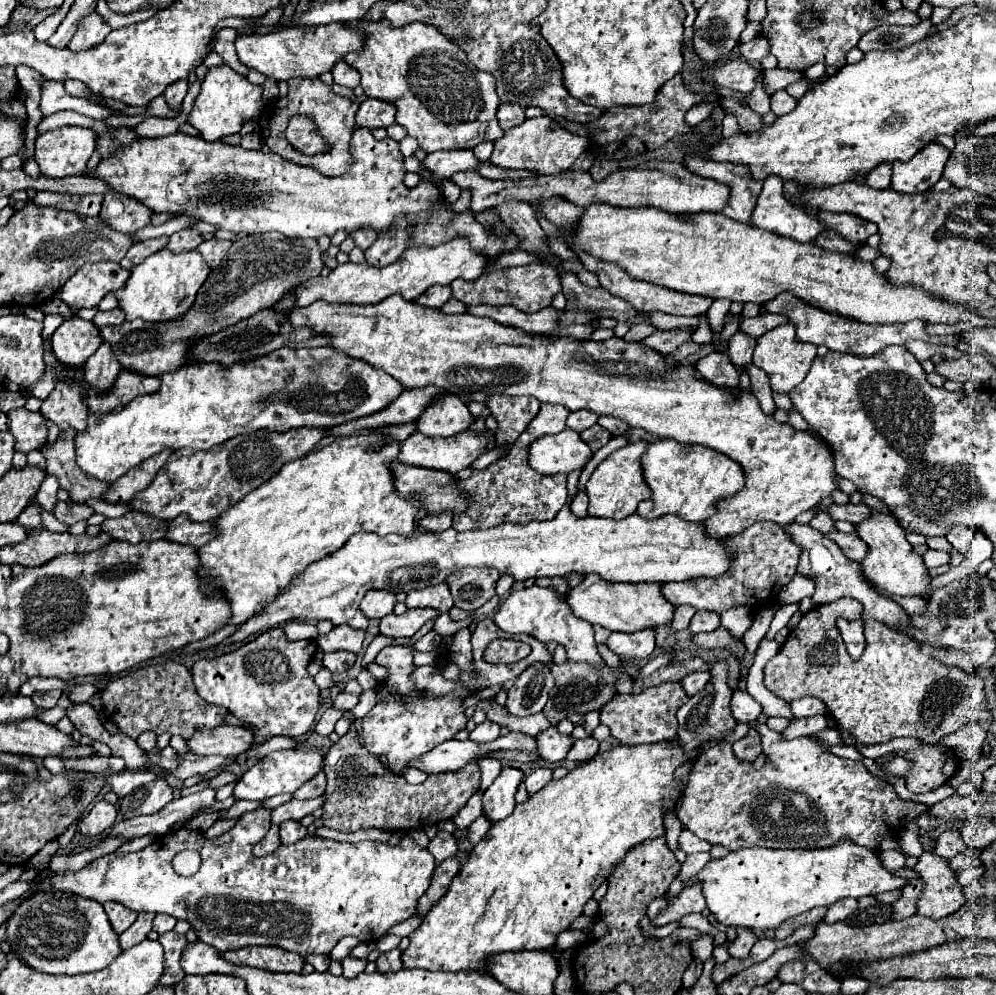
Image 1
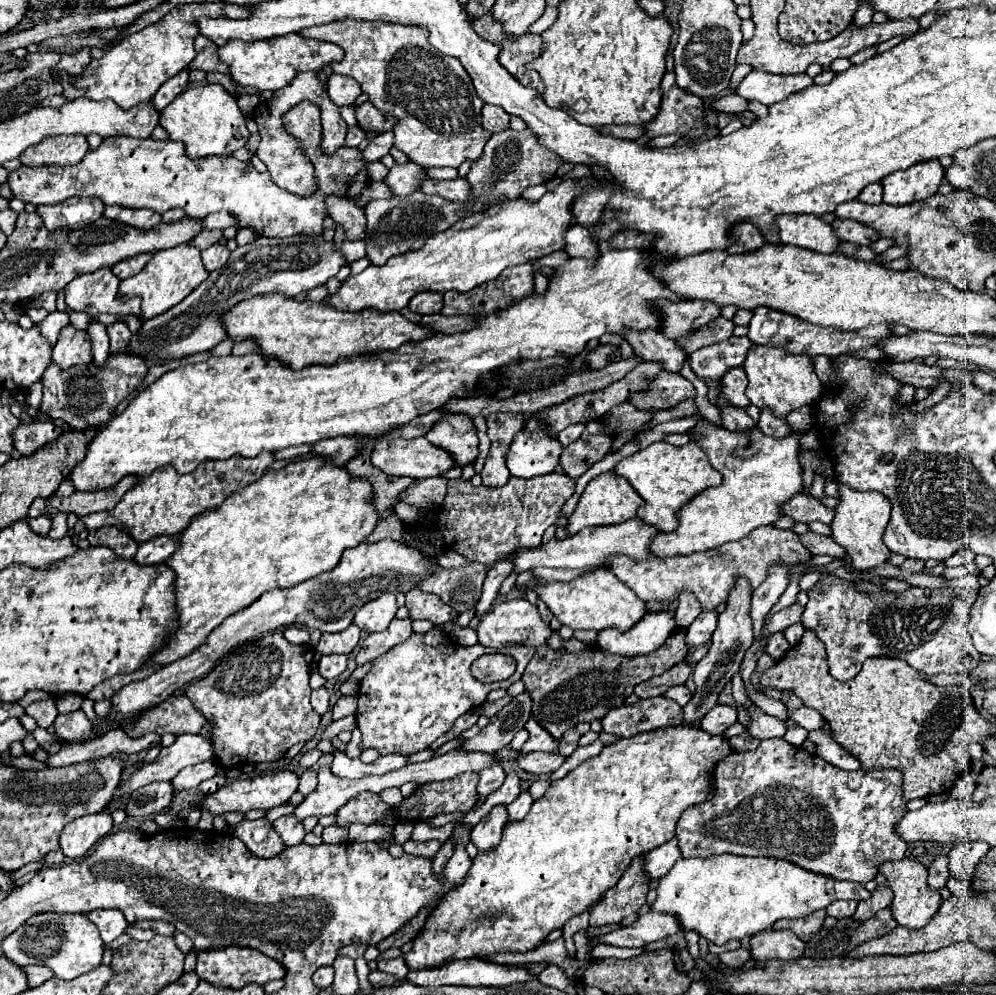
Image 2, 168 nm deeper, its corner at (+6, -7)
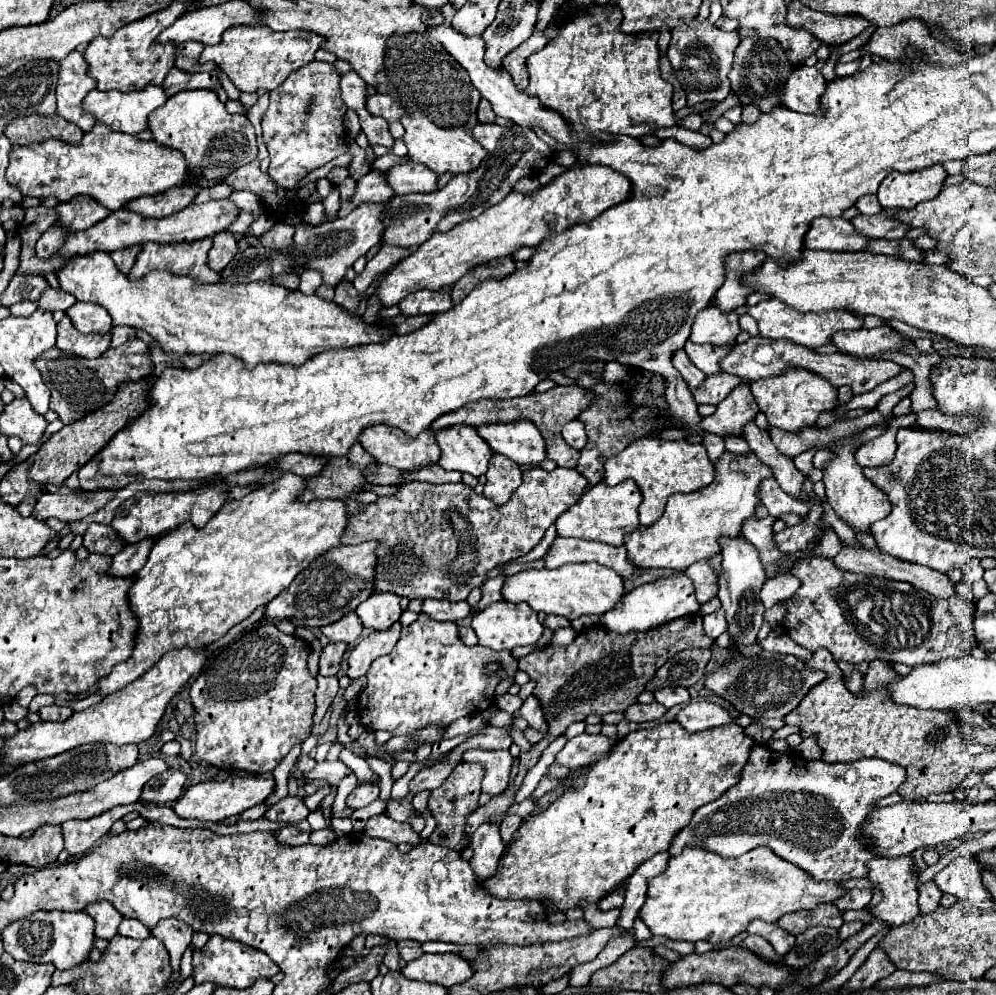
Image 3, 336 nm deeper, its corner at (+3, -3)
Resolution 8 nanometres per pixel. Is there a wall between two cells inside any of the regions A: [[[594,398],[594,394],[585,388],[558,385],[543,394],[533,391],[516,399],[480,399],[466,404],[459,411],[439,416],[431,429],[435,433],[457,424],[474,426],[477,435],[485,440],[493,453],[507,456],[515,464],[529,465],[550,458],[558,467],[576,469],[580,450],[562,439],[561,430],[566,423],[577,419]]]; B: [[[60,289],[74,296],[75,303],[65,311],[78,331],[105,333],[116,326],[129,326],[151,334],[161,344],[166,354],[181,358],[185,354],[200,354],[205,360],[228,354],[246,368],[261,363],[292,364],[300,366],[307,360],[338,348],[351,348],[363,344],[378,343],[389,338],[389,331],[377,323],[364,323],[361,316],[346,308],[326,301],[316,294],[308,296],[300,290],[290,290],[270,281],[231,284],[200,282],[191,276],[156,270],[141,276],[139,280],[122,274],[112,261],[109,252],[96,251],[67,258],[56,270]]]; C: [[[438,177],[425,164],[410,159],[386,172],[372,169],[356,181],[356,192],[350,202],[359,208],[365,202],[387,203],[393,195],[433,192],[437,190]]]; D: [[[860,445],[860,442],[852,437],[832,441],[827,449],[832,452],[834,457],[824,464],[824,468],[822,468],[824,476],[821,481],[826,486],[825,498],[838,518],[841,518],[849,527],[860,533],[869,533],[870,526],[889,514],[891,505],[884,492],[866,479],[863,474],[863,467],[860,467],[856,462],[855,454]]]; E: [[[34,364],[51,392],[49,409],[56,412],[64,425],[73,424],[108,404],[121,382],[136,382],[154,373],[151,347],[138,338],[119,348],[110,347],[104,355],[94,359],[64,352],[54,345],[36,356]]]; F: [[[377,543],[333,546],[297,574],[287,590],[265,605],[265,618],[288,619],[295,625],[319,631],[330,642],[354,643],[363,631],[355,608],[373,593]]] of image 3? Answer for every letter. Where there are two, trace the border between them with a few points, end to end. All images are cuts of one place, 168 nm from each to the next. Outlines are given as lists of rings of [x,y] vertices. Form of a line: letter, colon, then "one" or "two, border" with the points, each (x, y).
A: two, border (476, 427), (480, 423), (493, 420), (529, 419), (543, 438), (545, 455), (547, 457)
B: two, border (75, 301), (90, 302), (102, 307), (110, 317), (113, 326)
C: two, border (385, 172), (384, 181), (394, 194)
D: one
E: one
F: two, border (354, 611), (348, 611), (332, 623), (323, 625), (319, 630)

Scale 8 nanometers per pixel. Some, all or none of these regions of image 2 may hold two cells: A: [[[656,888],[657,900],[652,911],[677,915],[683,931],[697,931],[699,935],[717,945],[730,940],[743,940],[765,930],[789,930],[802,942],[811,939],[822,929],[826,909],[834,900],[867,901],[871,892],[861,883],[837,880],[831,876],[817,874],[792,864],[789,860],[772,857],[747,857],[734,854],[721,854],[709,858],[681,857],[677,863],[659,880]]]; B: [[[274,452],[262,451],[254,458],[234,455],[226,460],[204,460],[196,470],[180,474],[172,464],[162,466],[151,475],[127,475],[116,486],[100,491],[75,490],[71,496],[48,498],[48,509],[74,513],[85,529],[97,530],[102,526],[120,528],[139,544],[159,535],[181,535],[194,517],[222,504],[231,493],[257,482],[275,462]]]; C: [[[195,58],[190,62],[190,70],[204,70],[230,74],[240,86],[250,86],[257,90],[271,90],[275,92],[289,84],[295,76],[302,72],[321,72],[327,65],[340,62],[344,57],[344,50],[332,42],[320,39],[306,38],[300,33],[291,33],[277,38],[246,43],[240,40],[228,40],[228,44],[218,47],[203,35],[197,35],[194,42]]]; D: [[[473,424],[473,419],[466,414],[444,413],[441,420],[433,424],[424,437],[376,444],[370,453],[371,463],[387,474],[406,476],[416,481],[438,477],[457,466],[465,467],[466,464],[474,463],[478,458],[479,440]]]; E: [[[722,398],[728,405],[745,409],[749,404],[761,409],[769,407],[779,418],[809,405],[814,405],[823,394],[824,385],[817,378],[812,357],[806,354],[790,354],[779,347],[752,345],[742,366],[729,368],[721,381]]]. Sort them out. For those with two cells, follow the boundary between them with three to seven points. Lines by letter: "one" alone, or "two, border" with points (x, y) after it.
A: two, border (825, 909), (817, 909), (801, 917), (779, 919), (772, 928)
B: two, border (140, 477), (112, 508), (79, 517)
C: two, border (218, 47), (217, 55), (230, 73)
D: two, border (423, 437), (434, 445), (446, 449), (457, 465)
E: two, border (741, 367), (744, 369), (747, 378), (744, 393), (750, 402)

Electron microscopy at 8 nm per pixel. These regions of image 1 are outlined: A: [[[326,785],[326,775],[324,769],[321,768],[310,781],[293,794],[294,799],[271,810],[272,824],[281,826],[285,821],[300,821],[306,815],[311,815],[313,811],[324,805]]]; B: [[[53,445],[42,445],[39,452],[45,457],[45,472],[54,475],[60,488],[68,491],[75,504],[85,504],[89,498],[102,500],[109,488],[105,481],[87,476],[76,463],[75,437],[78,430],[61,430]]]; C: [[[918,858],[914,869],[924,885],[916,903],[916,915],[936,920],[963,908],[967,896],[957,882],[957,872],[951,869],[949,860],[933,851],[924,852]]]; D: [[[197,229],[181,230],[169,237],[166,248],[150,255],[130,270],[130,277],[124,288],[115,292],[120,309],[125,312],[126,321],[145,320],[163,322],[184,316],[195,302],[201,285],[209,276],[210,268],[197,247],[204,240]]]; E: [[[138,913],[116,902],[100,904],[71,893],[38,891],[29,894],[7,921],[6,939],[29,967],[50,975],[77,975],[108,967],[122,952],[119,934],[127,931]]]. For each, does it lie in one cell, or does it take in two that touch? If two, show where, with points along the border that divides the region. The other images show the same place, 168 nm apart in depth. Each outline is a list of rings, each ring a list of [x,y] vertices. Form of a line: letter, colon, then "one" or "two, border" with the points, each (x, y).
A: two, border (323, 796), (308, 798), (294, 799)
B: one
C: one
D: two, border (166, 248), (173, 252), (185, 249), (196, 250)
E: two, border (102, 904), (102, 909), (110, 922), (110, 926), (118, 934)

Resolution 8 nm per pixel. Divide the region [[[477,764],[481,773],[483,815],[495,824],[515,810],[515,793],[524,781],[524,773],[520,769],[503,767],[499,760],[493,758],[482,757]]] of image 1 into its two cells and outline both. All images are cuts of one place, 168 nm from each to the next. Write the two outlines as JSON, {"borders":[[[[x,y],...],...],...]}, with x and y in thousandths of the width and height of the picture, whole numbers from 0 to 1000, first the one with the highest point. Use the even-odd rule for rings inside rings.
{"borders":[[[[484,761],[479,768],[482,771],[483,784],[482,794],[486,796],[495,788],[497,782],[501,781],[505,774],[505,769],[499,763]]],[[[506,771],[501,781],[485,796],[485,819],[494,828],[511,821],[517,814],[517,797],[526,785],[526,777],[522,773]]]]}

